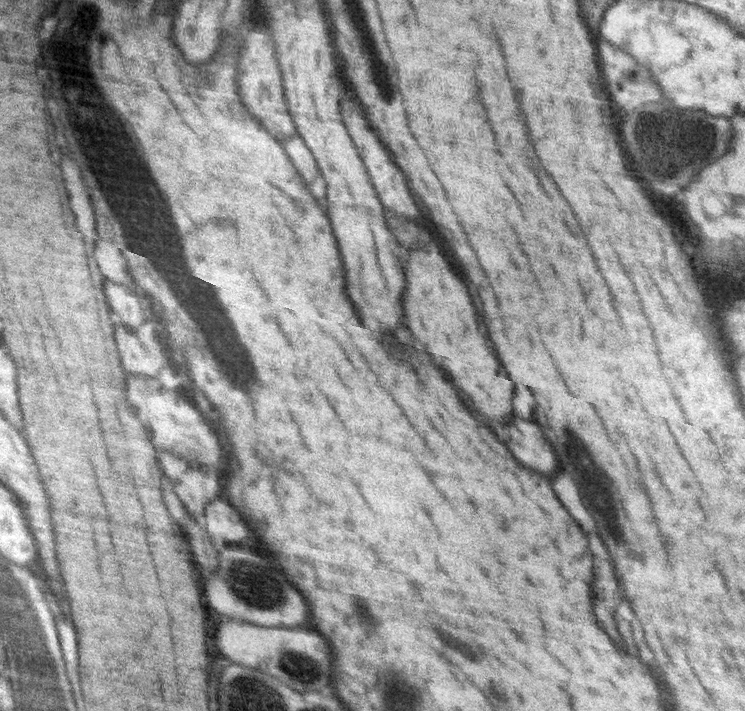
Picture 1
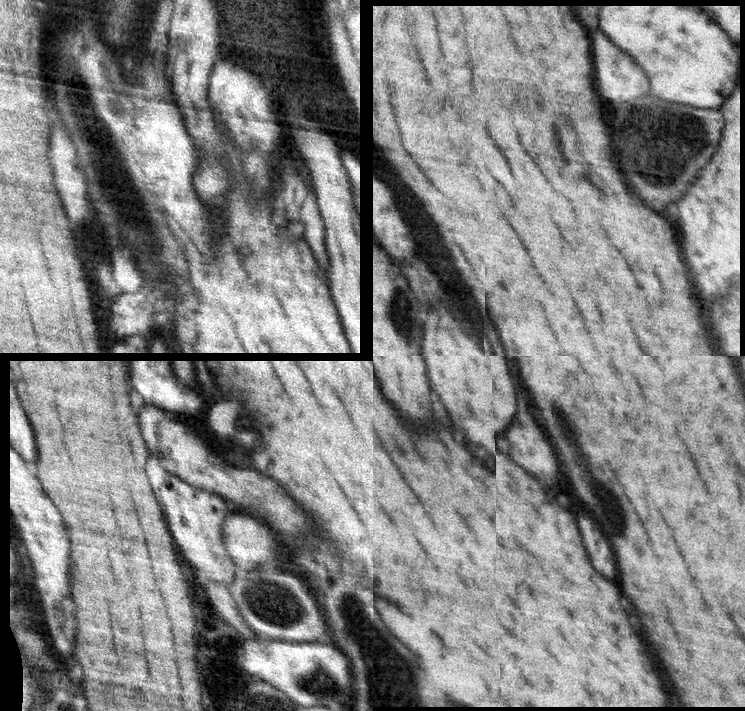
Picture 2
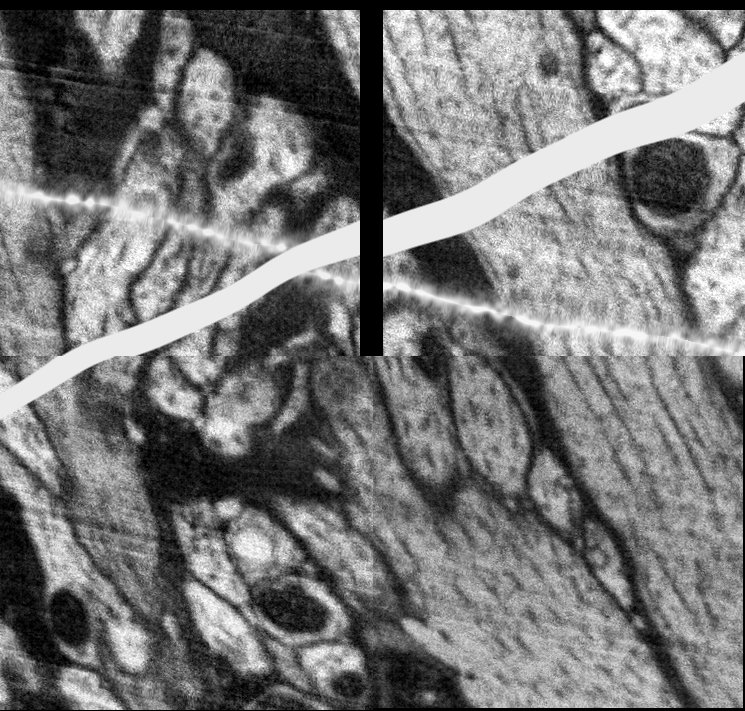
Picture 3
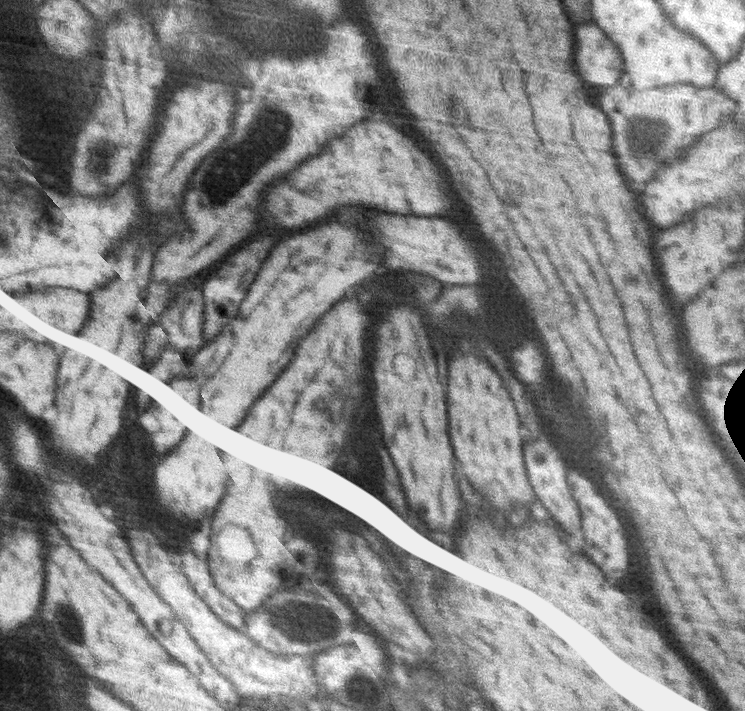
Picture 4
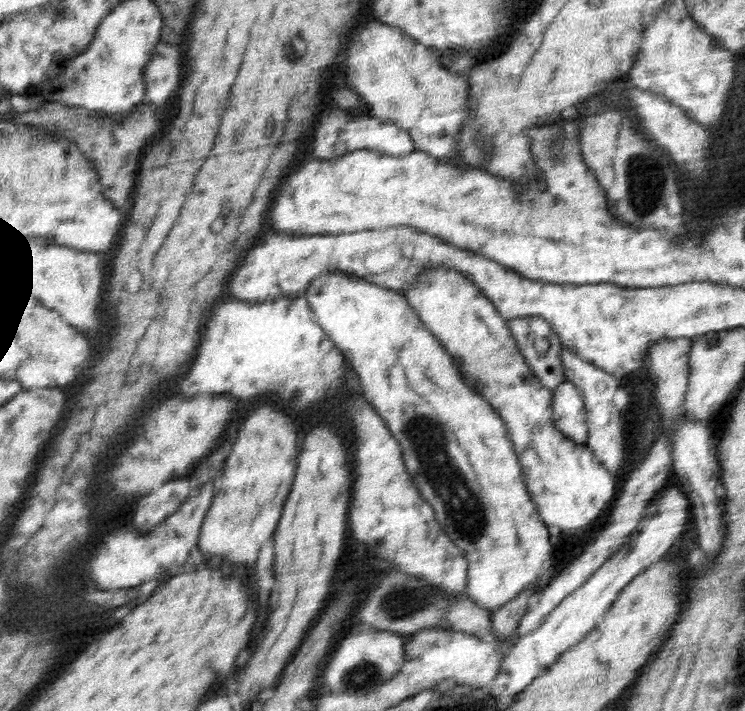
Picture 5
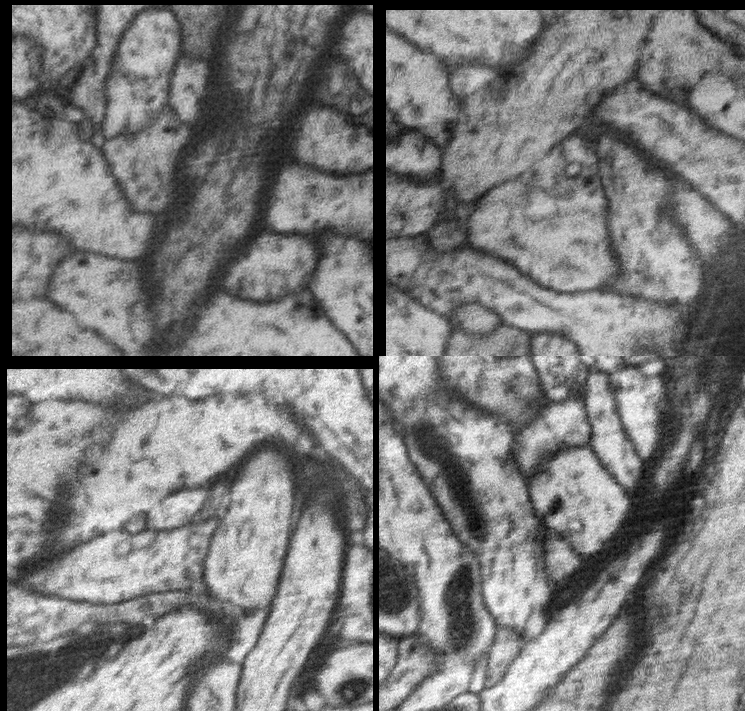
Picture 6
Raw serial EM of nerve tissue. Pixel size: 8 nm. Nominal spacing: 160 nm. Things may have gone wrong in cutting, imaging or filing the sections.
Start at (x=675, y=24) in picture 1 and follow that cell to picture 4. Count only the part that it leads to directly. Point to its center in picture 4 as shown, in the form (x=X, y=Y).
(x=654, y=55)

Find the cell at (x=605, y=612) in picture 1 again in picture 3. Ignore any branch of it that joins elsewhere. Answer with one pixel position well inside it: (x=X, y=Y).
(x=605, y=559)

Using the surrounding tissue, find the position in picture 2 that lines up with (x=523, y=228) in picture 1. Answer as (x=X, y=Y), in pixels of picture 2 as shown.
(x=526, y=225)

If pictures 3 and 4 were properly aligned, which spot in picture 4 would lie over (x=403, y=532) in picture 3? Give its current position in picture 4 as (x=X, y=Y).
(x=392, y=501)

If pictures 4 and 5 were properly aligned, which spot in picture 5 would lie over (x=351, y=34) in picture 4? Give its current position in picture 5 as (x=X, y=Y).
(x=391, y=50)

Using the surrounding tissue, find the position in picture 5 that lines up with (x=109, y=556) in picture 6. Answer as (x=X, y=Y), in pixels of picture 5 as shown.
(x=103, y=543)

